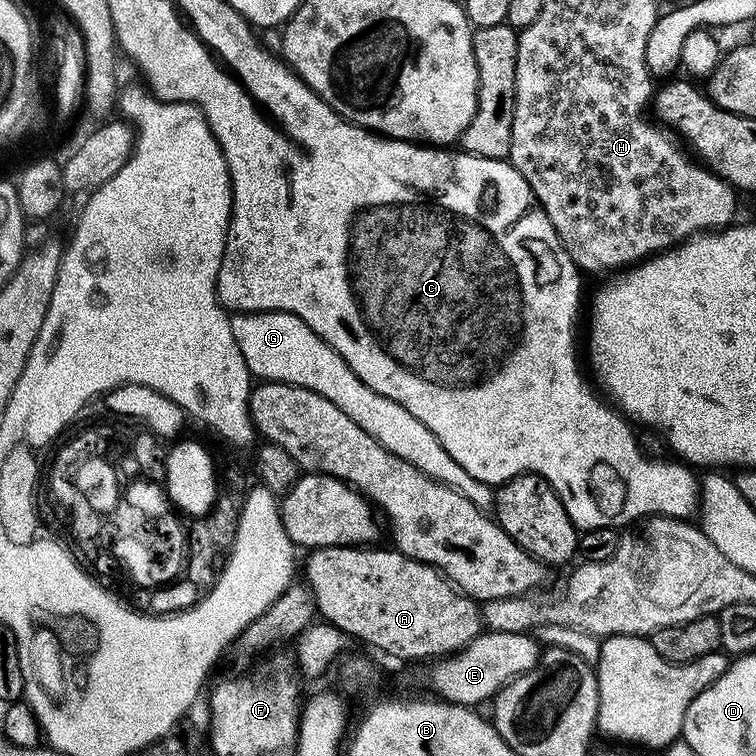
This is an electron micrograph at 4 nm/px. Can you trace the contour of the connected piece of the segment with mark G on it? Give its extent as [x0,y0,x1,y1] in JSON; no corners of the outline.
[231,312,494,509]

